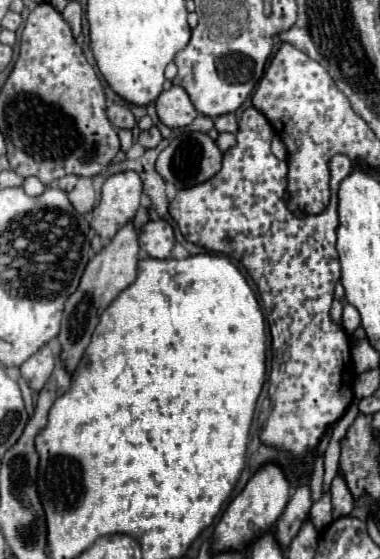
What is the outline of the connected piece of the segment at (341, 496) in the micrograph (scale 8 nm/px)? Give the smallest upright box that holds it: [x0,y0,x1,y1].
[330,470,352,518]

